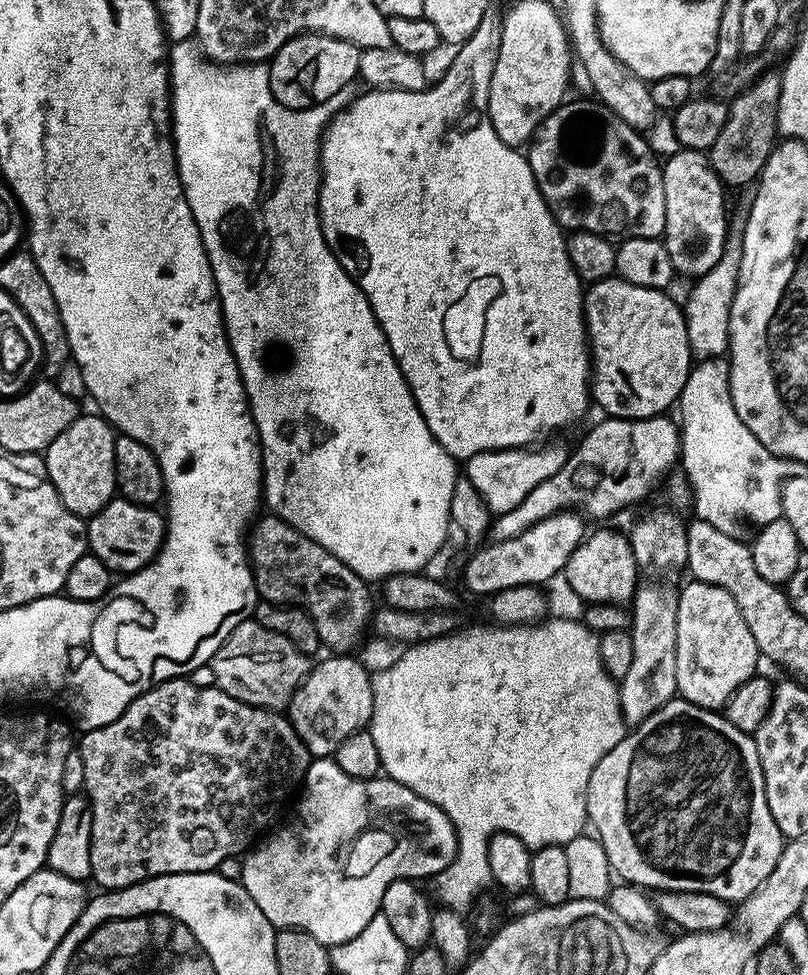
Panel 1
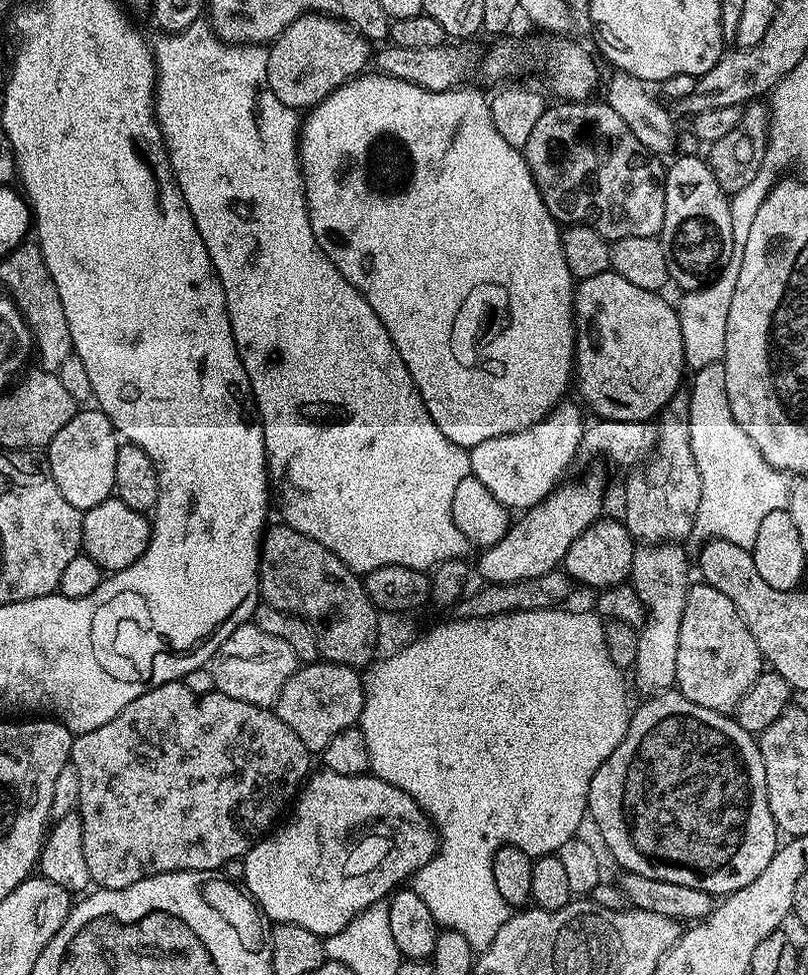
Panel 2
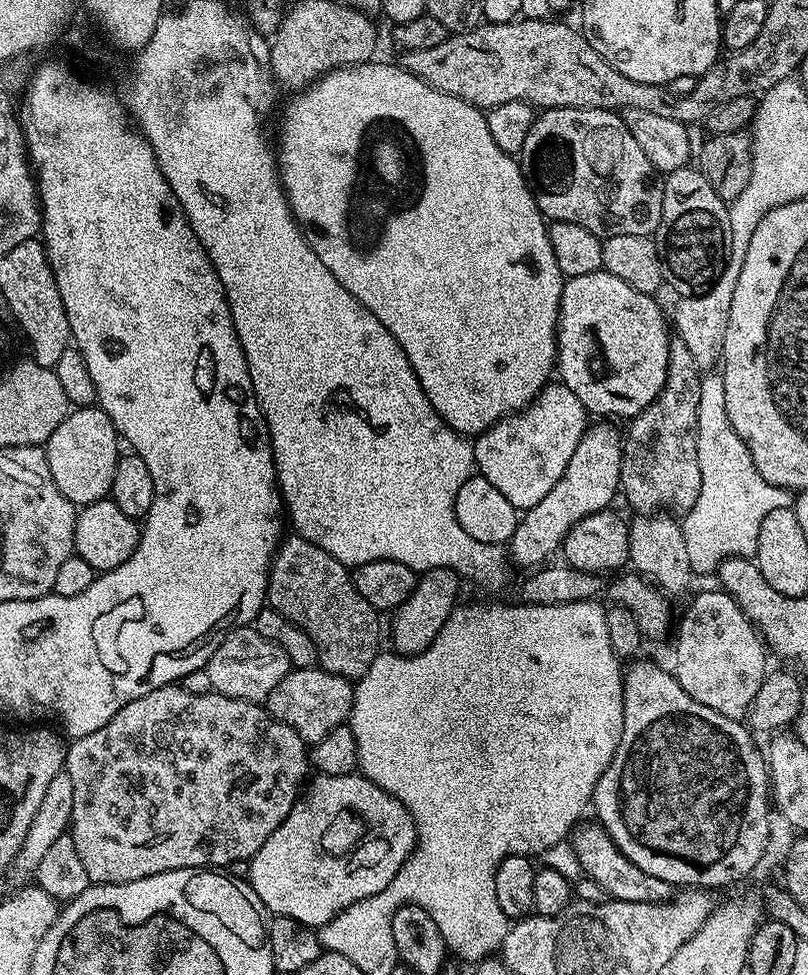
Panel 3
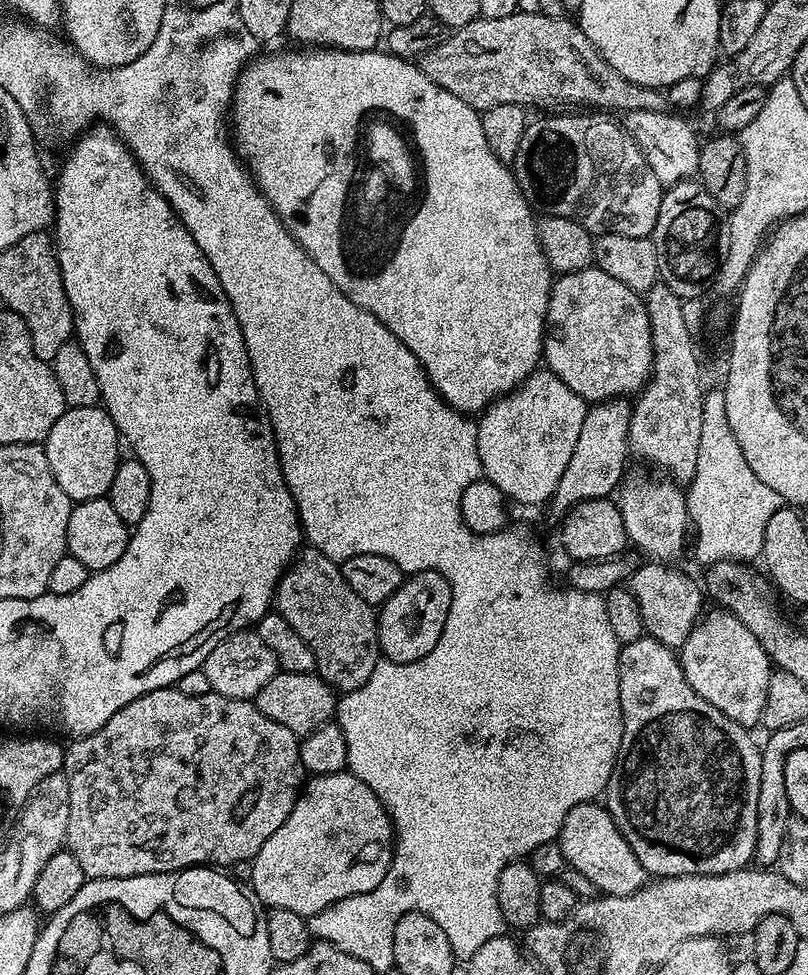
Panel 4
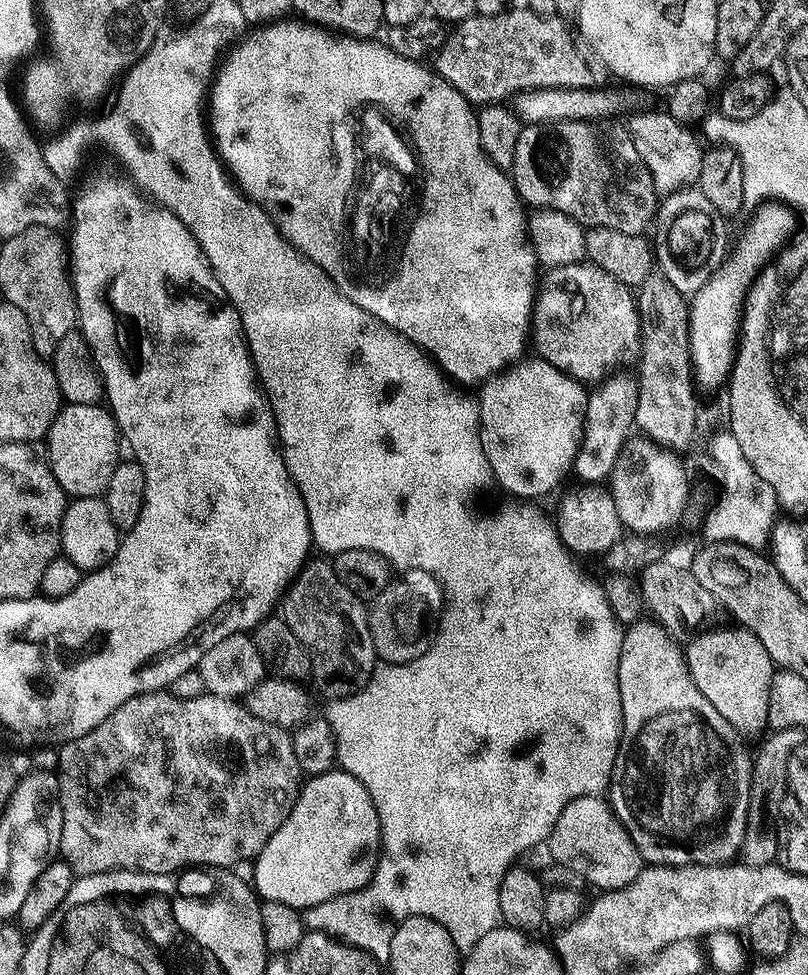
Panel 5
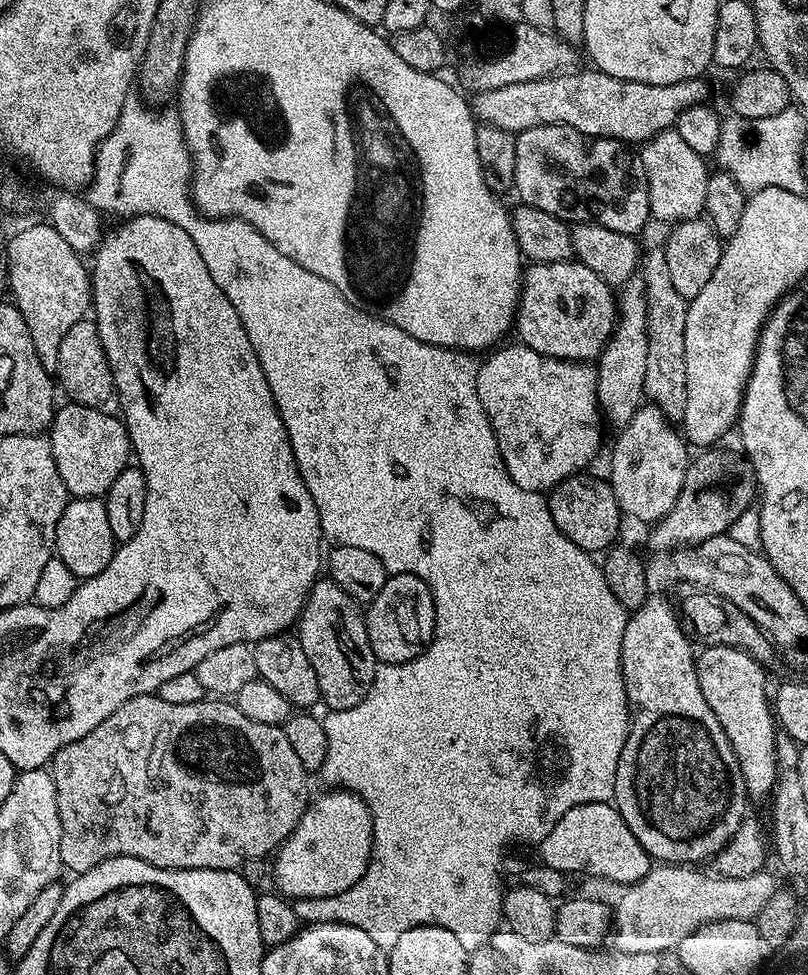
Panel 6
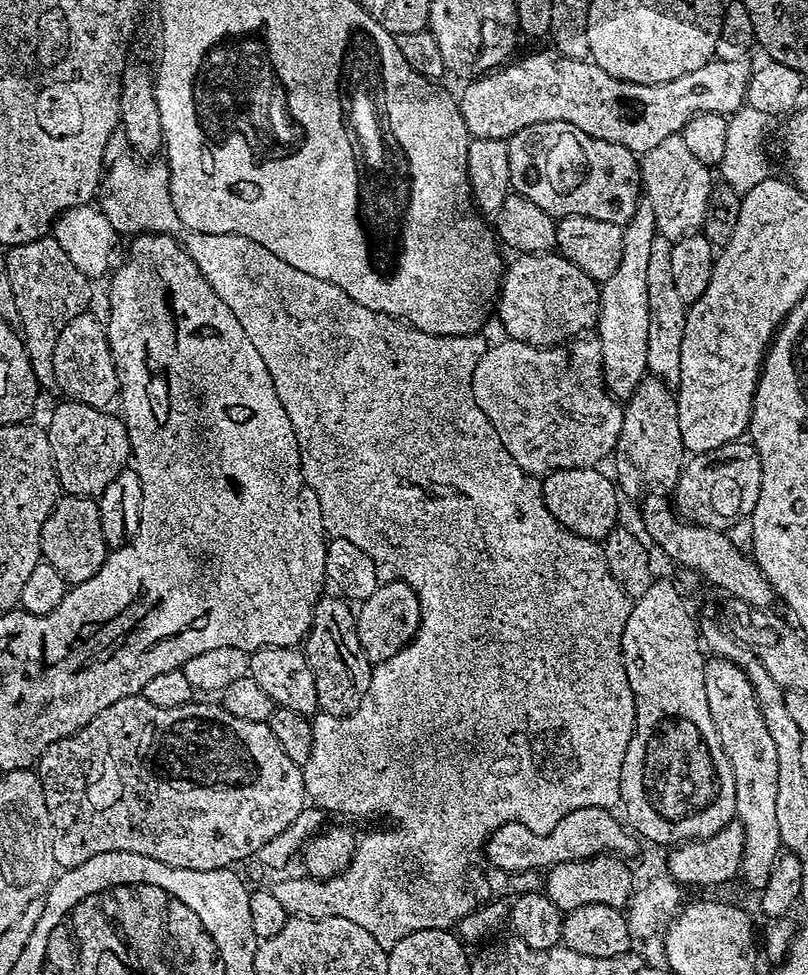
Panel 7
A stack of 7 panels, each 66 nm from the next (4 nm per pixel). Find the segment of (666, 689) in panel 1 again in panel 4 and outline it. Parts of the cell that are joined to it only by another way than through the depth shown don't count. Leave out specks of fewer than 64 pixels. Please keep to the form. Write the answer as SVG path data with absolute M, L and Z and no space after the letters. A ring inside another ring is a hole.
M629 471L618 489L622 522L631 547L639 550L652 562L675 561L672 559L684 548L684 535L690 532L685 489L671 479L663 479L647 476L644 472Z

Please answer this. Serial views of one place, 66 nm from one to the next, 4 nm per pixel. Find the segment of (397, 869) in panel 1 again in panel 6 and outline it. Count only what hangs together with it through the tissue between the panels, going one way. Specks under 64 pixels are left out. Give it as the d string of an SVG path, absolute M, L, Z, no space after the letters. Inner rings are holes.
M347 790L324 791L328 792L322 793L317 800L315 797L309 803L292 833L274 853L276 865L273 866L272 872L276 875L275 891L293 901L342 894L360 881L362 874L368 869L368 863L372 861L372 815L364 805L364 800L355 792Z

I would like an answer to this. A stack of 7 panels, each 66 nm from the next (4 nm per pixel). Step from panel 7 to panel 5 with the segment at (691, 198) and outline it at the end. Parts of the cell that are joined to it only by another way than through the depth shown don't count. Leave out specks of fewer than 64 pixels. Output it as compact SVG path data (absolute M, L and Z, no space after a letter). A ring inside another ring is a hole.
M660 110L658 113L646 112L642 116L634 117L632 122L627 124L626 131L632 137L634 146L638 150L638 158L642 158L642 162L646 162L646 170L650 170L650 178L661 197L665 198L682 192L697 183L699 171L702 170L705 149L700 148L701 141L698 136L698 141L696 141L696 136L692 133L695 131L691 127L674 122L674 118L670 118L667 111Z

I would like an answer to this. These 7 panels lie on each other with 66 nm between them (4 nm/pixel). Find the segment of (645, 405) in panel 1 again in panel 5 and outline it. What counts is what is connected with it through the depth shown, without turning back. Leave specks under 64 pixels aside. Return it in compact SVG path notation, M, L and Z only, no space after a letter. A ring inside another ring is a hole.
M590 263L571 264L570 266L558 266L557 268L549 268L543 273L542 279L539 281L536 289L536 297L532 306L532 320L530 323L530 344L536 347L535 355L539 359L550 362L550 366L558 366L558 370L562 370L568 376L573 376L581 382L599 382L609 373L612 363L627 350L628 347L635 345L640 338L640 312L636 309L636 296L633 289L627 288L622 282L618 282L614 278L610 278L610 274L606 274L606 270L602 270L598 266Z

